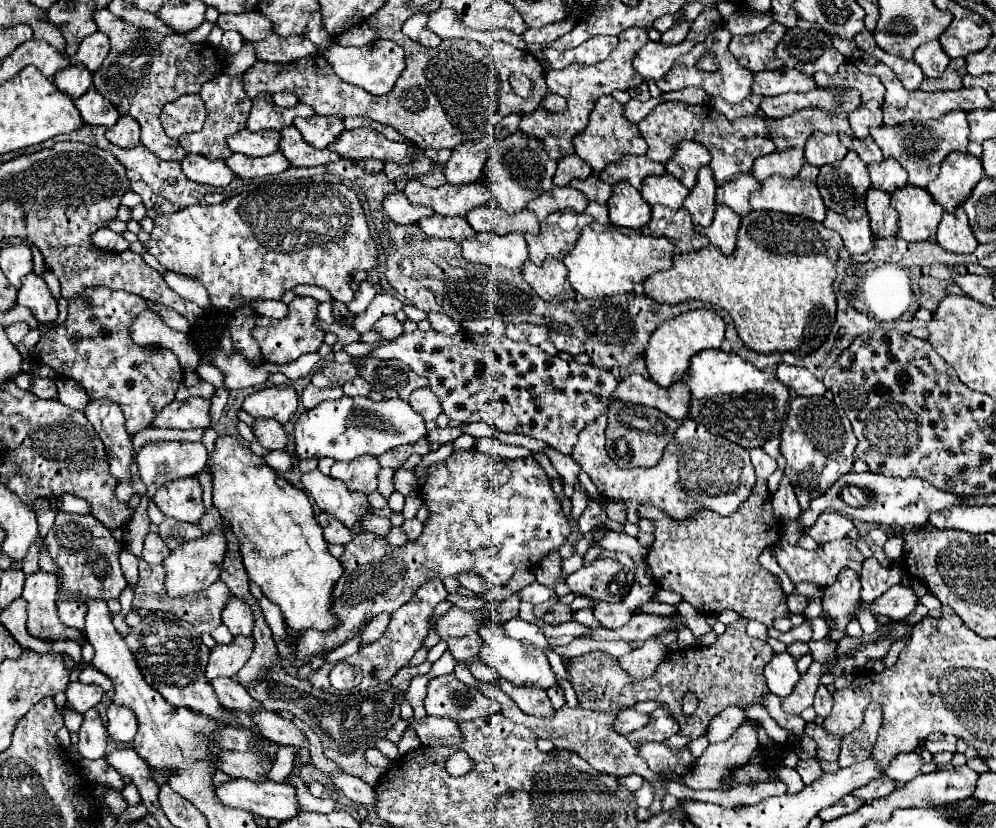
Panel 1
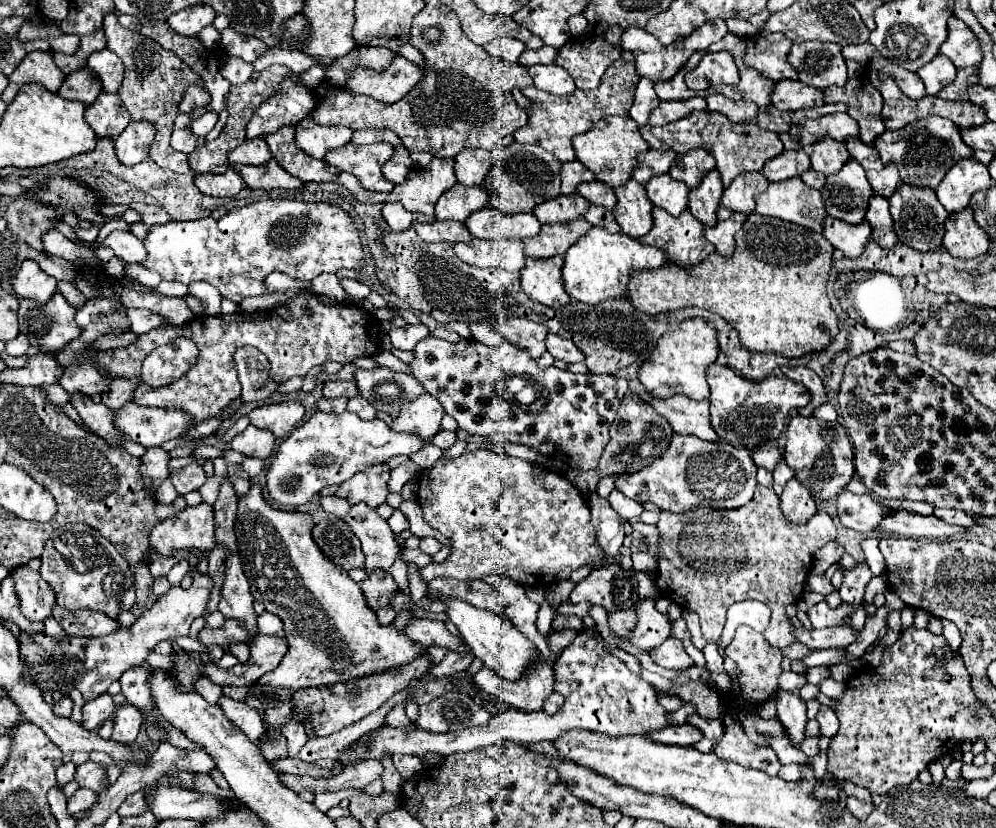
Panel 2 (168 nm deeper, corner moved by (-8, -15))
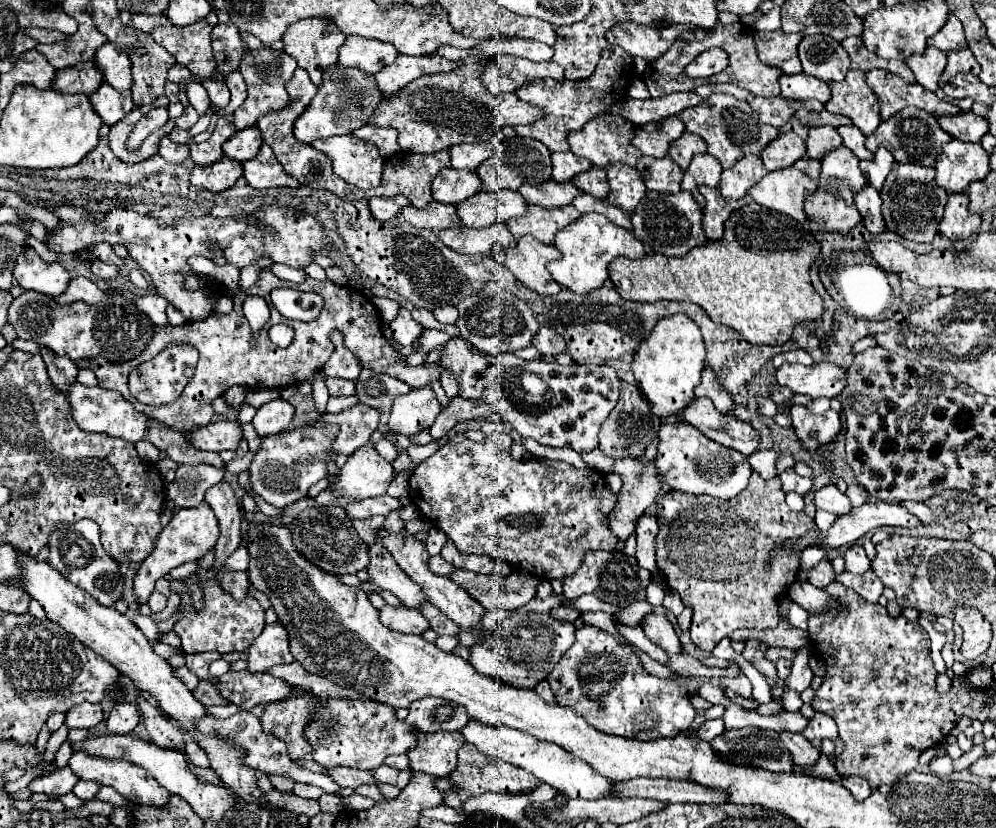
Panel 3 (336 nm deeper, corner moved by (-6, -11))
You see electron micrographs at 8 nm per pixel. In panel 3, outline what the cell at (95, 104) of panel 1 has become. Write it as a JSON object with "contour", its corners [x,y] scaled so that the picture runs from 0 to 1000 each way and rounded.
{"contour":[[[103,100],[91,117],[89,117],[95,136],[103,144],[105,151],[113,151],[119,149],[132,132],[134,132],[134,122],[132,115],[115,110],[113,105],[109,105],[107,100]]]}

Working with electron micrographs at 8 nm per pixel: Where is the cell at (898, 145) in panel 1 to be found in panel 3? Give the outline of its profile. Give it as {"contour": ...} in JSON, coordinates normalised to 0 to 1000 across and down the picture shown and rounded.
{"contour":[[[911,129],[903,136],[899,136],[897,141],[893,141],[891,146],[887,146],[881,153],[881,158],[870,165],[868,178],[877,185],[881,182],[881,178],[889,178],[897,185],[901,197],[921,197],[925,202],[937,202],[937,197],[941,194],[941,187],[945,185],[945,178],[949,173],[953,173],[955,168],[957,165],[943,153],[941,141],[937,141],[935,136],[931,136],[927,132]]]}

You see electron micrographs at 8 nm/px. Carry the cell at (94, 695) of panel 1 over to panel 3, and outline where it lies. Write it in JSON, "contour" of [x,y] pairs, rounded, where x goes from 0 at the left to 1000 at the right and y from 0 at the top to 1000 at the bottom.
{"contour":[[[81,849],[67,859],[65,876],[77,878],[77,880],[91,880],[103,868],[103,854],[101,849]]]}

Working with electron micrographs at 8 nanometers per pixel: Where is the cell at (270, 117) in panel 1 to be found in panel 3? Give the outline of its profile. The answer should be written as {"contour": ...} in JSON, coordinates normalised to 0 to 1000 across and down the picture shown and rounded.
{"contour":[[[260,59],[260,62],[248,62],[248,66],[242,71],[240,76],[240,86],[248,100],[248,120],[246,124],[236,134],[236,153],[238,156],[246,156],[258,149],[258,144],[262,144],[264,139],[270,139],[272,134],[280,134],[286,132],[290,127],[290,112],[286,107],[288,98],[294,93],[298,76],[294,69],[290,69],[286,62],[280,59]]]}

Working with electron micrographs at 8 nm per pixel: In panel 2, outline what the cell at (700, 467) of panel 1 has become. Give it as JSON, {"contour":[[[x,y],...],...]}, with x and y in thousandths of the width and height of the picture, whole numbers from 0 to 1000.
{"contour":[[[676,523],[670,545],[646,569],[621,576],[619,591],[642,607],[654,605],[664,617],[674,620],[686,620],[702,610],[718,615],[736,615],[746,612],[754,605],[760,586],[758,574],[758,559],[752,545],[746,545],[746,540],[740,542],[732,535],[712,535],[698,525]]]}

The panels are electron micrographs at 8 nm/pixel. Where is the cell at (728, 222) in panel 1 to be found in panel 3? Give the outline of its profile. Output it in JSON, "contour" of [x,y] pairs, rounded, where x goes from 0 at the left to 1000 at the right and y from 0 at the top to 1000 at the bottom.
{"contour":[[[704,226],[704,236],[708,238],[706,279],[708,279],[710,289],[714,289],[714,291],[724,289],[728,267],[732,264],[732,260],[736,260],[736,255],[740,255],[746,248],[750,248],[750,245],[756,243],[752,236],[746,238],[744,243],[734,243],[734,240],[728,240],[722,233],[722,228],[714,228],[714,226]]]}

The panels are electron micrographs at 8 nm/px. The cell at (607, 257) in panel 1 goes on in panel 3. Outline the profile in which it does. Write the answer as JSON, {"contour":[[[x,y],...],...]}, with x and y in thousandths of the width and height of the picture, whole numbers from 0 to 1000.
{"contour":[[[589,257],[581,262],[577,269],[563,277],[557,284],[557,298],[563,303],[565,310],[561,315],[553,315],[549,325],[561,344],[581,356],[589,356],[605,347],[605,342],[611,337],[611,320],[617,310],[630,310],[630,313],[648,310],[648,298],[642,289],[636,286],[636,281],[615,272],[607,260],[601,257]]]}

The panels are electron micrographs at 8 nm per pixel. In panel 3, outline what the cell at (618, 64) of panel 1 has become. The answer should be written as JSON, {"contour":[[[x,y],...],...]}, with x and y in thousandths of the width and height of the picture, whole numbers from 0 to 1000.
{"contour":[[[611,54],[605,62],[605,66],[599,76],[599,83],[591,95],[563,98],[563,100],[559,100],[555,95],[543,95],[539,100],[523,105],[517,110],[519,117],[523,122],[539,129],[543,134],[543,144],[539,144],[539,149],[533,149],[533,151],[519,151],[517,161],[521,165],[535,165],[535,168],[547,173],[553,185],[571,182],[569,163],[573,158],[581,158],[595,141],[609,136],[617,124],[626,122],[634,93],[636,93],[636,71],[632,69],[632,64],[619,54]]]}

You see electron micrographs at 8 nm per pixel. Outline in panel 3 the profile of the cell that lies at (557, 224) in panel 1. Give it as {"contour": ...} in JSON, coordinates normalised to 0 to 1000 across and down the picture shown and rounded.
{"contour":[[[531,248],[531,260],[523,264],[511,267],[511,279],[517,289],[523,289],[527,284],[537,286],[541,293],[553,296],[557,289],[557,281],[571,269],[579,267],[583,257],[571,248],[571,250],[559,250],[559,252],[543,252],[537,248]]]}

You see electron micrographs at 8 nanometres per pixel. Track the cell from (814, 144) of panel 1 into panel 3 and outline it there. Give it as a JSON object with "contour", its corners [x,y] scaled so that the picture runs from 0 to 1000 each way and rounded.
{"contour":[[[826,151],[826,153],[816,153],[812,156],[812,165],[810,165],[810,187],[814,192],[826,192],[832,182],[844,178],[846,168],[844,163],[840,161],[840,156],[832,153],[832,151]]]}

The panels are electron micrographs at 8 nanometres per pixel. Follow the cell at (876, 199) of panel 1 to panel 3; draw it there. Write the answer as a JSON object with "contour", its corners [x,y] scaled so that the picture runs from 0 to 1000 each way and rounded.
{"contour":[[[868,223],[858,236],[858,250],[860,250],[860,255],[866,262],[866,272],[877,284],[883,284],[883,281],[889,279],[889,267],[887,267],[887,260],[885,260],[885,248],[887,248],[887,243],[885,243],[883,233],[877,226],[872,226],[872,223]]]}

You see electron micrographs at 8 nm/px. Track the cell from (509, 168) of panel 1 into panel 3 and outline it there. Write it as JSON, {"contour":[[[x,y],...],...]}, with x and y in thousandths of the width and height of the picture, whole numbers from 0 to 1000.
{"contour":[[[515,165],[509,170],[507,182],[497,185],[495,190],[487,192],[487,197],[483,197],[483,202],[479,202],[479,211],[483,214],[487,231],[503,231],[503,228],[519,231],[525,221],[539,223],[539,221],[553,216],[553,185],[539,168]]]}

